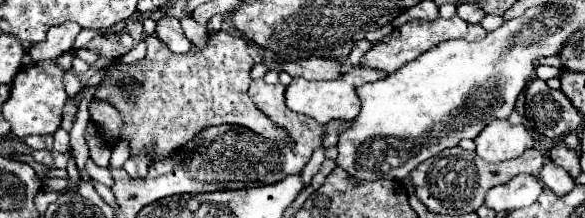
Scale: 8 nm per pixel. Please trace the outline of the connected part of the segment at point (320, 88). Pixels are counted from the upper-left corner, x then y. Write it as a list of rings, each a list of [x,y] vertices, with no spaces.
[[[351,69],[343,77],[335,81],[307,81],[303,77],[293,77],[293,81],[287,87],[287,107],[295,113],[303,113],[313,117],[319,123],[329,123],[331,119],[355,119],[361,111],[361,99],[357,95],[357,87],[361,87],[367,81],[377,81],[388,76],[379,69]]]

